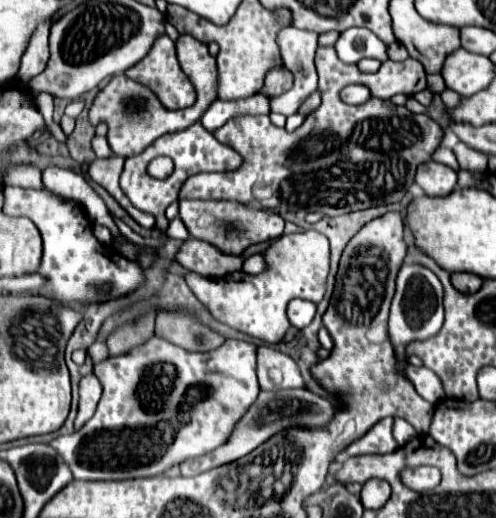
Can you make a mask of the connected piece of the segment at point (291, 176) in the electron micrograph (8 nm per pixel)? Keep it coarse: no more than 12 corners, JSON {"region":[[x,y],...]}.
{"region":[[391,101],[321,107],[287,133],[237,117],[233,173],[179,199],[345,215],[397,203],[441,143]]}

